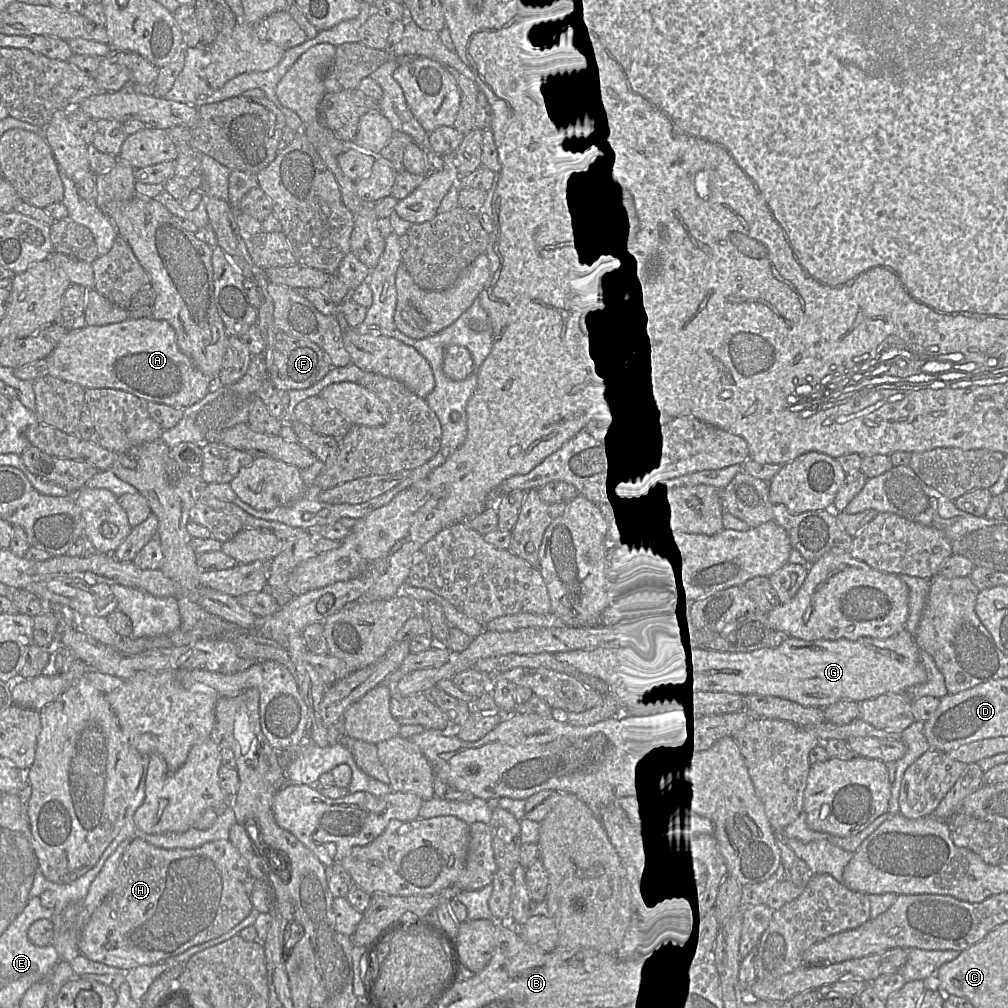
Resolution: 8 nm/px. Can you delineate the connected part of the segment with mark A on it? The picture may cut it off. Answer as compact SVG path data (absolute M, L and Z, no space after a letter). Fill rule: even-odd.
M152 317L130 319L104 326L88 326L80 330L69 330L45 358L48 374L61 380L76 383L84 389L110 388L131 393L148 402L165 404L185 409L203 399L212 389L212 379L195 367L193 362L179 349L176 333L165 320Z

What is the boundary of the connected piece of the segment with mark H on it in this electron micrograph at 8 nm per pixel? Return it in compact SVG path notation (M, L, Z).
M134 838L119 862L116 888L80 932L80 953L92 961L129 970L160 963L217 938L253 909L244 888L248 875L246 859L229 839L193 849L165 849Z

